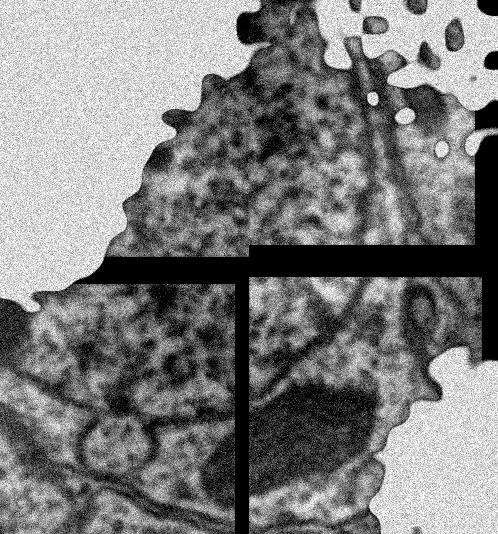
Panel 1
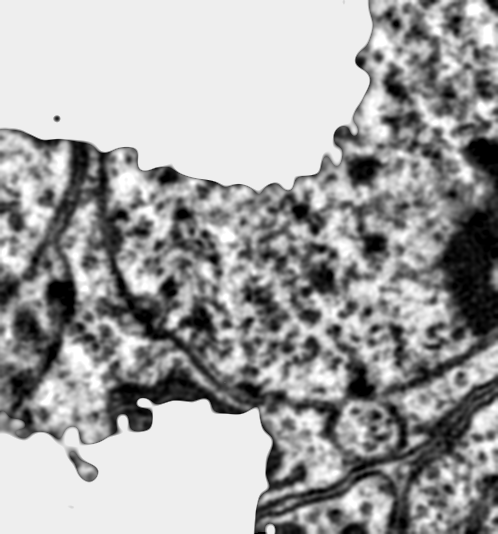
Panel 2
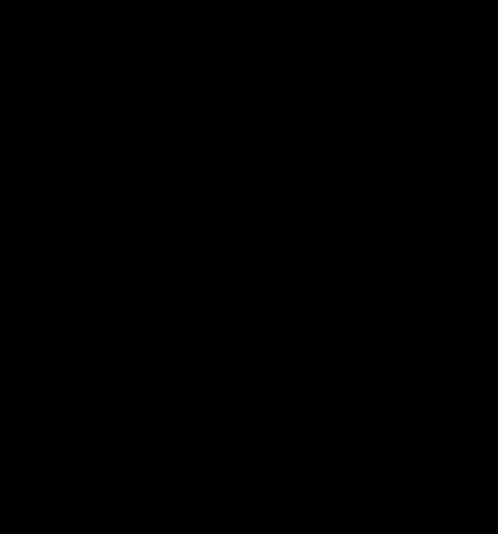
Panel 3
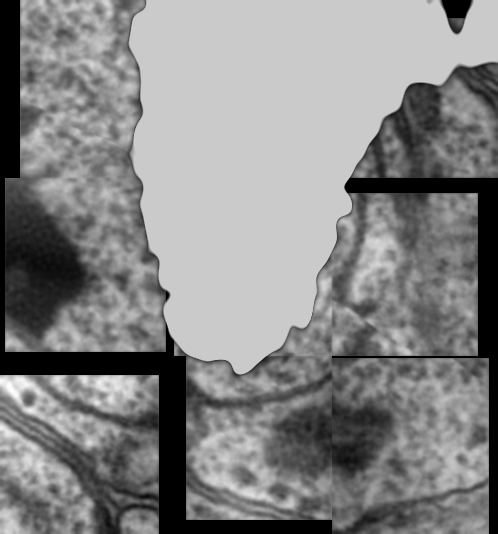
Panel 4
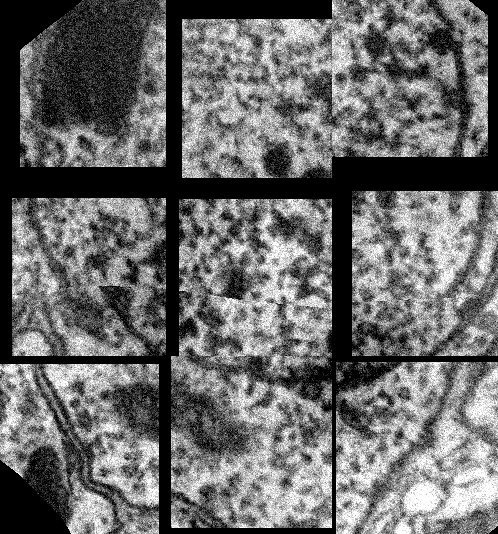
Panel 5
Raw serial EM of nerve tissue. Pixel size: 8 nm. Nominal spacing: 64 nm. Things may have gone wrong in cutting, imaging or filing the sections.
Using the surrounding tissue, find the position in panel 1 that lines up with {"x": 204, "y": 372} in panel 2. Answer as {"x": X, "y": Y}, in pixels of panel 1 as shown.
{"x": 276, "y": 381}

